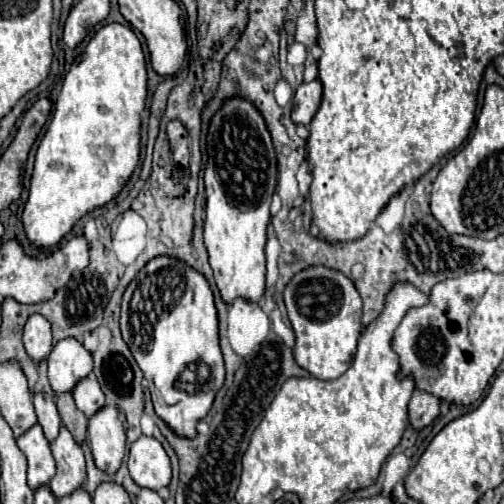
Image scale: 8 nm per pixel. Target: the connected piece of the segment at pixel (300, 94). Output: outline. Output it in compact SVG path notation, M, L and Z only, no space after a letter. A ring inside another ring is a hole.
M317 79L311 83L299 85L299 89L295 91L295 97L293 97L293 111L291 111L291 121L295 125L309 125L315 111L319 109L321 91L323 89Z

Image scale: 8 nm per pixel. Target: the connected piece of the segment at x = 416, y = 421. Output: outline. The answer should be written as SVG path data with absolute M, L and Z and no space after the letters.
M415 391L409 399L409 425L415 431L425 429L439 415L439 405L441 405L441 401L433 399L433 395Z

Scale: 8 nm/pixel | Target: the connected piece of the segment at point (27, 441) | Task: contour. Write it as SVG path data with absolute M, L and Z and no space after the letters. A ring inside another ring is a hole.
M33 425L29 431L25 431L21 437L17 437L17 445L27 455L27 483L31 489L37 489L39 485L49 483L55 471L55 459L49 447L49 439L45 437L41 425Z

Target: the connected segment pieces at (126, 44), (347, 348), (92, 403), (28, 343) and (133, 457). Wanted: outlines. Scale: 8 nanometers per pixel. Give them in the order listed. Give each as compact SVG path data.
M107 23L103 25L93 39L87 43L81 59L63 79L63 89L55 101L51 123L39 143L35 155L35 169L31 177L29 199L23 211L23 227L31 243L37 247L57 245L65 233L91 209L109 203L129 181L141 149L141 111L145 109L147 97L147 71L145 71L145 53L137 35L121 25Z
M307 267L289 281L283 297L297 339L293 351L297 365L323 381L343 375L353 363L361 335L361 297L353 281L327 267Z
M87 375L73 387L73 399L77 403L77 409L81 409L87 417L105 405L105 395L95 375Z
M39 313L29 315L23 329L23 345L33 361L39 363L47 359L53 347L53 341L51 341L51 323L43 315Z
M141 435L129 449L129 473L139 487L159 491L171 481L171 461L155 437Z

